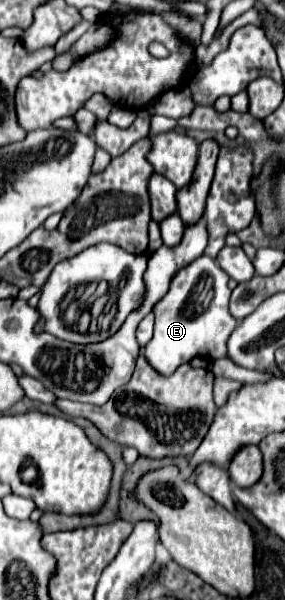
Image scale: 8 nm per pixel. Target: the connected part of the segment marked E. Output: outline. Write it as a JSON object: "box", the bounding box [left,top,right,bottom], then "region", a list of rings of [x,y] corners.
{"box":[143,255,237,375],"region":[[[207,255],[197,257],[175,275],[167,295],[153,309],[155,333],[143,349],[147,363],[155,371],[161,375],[171,375],[179,365],[189,363],[193,357],[203,357],[209,361],[225,357],[227,335],[237,323],[229,313],[231,289],[227,283],[227,273]]]}

